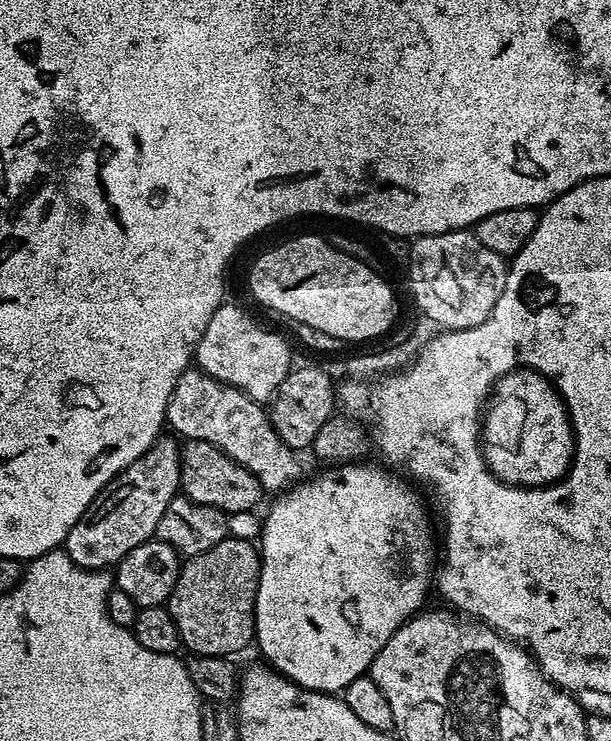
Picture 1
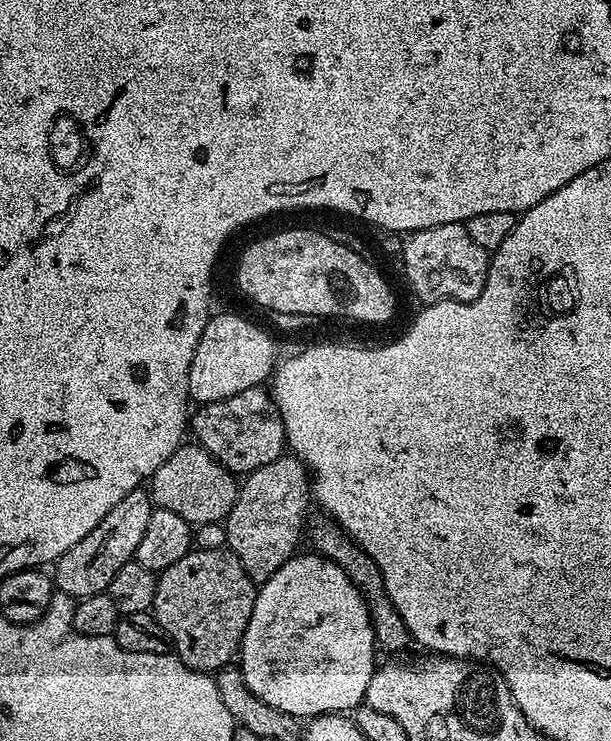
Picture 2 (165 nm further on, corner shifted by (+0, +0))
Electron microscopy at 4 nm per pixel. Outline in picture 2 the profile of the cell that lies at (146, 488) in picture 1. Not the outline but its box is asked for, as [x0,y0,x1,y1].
[54,487,154,598]

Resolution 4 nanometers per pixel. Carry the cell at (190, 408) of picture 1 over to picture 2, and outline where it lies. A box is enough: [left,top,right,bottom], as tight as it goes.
[312,523,410,654]

